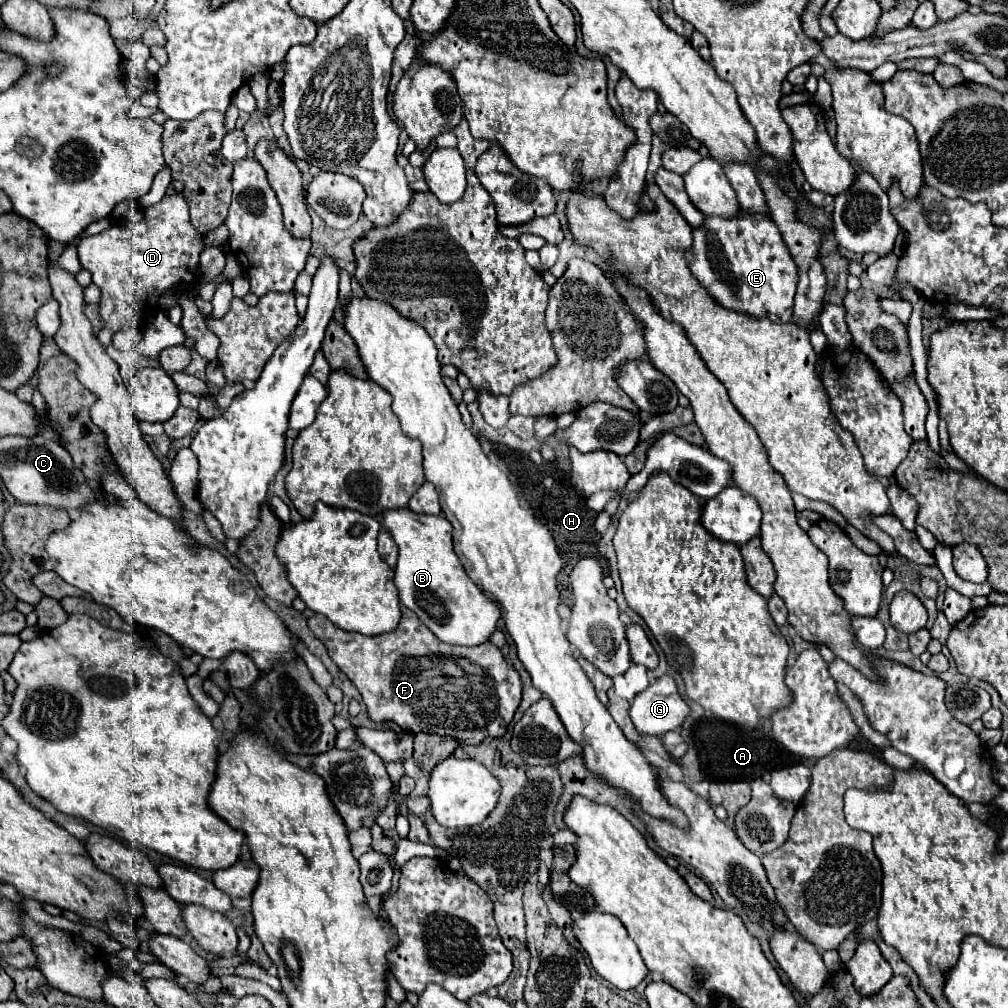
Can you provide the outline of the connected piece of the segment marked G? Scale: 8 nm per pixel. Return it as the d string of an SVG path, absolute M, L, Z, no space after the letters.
M659 677L643 693L639 693L629 709L631 721L641 735L665 735L683 723L689 707L679 697L671 677Z

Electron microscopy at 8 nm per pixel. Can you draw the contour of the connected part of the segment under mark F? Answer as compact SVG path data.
M401 607L401 621L393 633L367 637L361 633L345 633L329 625L327 617L315 615L307 619L313 635L327 647L335 665L351 679L367 705L369 717L377 723L395 721L405 733L437 733L457 737L465 745L481 743L485 737L503 737L521 703L519 673L507 665L503 653L485 641L475 647L445 645L439 641L409 609Z

